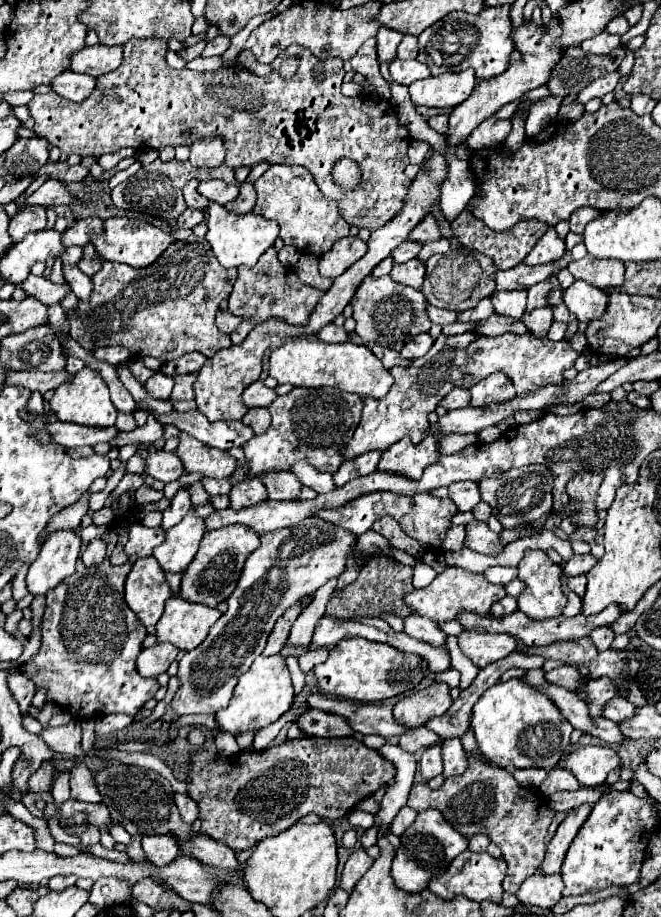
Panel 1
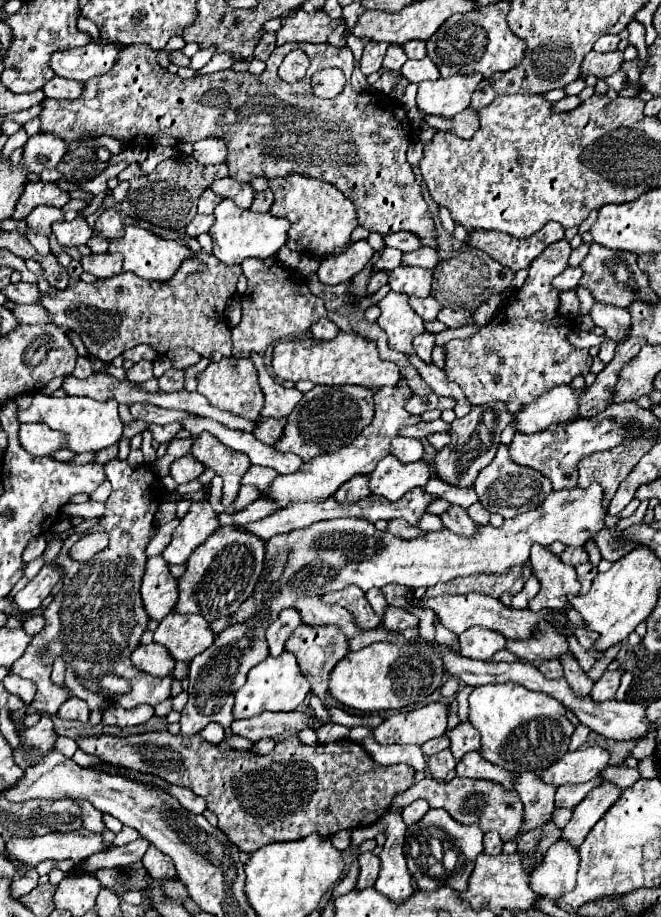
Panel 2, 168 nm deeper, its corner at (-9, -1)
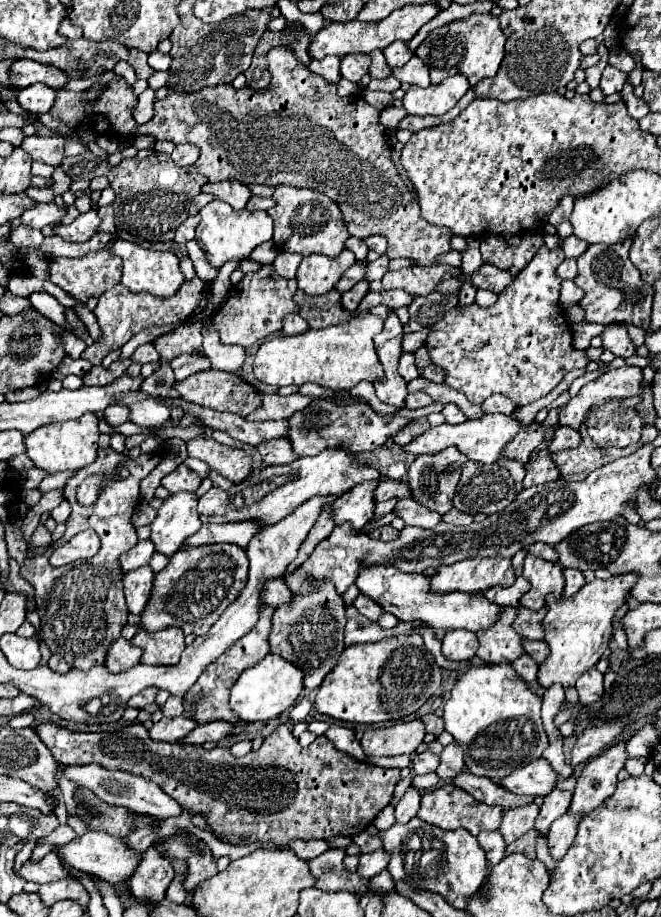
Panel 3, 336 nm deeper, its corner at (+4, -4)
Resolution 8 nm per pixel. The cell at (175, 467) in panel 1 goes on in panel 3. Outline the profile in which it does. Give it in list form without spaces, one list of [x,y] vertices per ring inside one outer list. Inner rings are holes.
[[[180,464],[174,472],[170,472],[164,480],[162,480],[162,486],[168,490],[168,492],[182,492],[182,490],[186,490],[186,492],[196,492],[198,490],[198,486],[202,484],[202,478],[194,472],[194,470],[190,470],[188,466],[184,466],[184,464]]]

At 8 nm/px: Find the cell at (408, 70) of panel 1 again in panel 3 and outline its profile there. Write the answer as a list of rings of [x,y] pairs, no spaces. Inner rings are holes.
[[[412,56],[402,68],[392,70],[392,74],[394,74],[396,78],[400,78],[400,82],[416,84],[416,86],[422,86],[422,88],[428,88],[428,86],[430,86],[428,68],[426,68],[426,64],[424,64],[418,56]]]

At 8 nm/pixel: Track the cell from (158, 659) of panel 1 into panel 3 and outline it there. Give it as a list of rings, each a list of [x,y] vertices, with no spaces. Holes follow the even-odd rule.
[[[118,638],[106,650],[104,664],[110,672],[122,672],[122,670],[128,670],[130,666],[136,666],[140,662],[140,656],[142,656],[142,650],[132,646],[128,640]]]

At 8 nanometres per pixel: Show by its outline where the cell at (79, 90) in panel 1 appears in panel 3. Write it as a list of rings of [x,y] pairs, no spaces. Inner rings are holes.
[[[32,84],[24,88],[16,100],[24,110],[30,110],[32,114],[48,114],[56,100],[56,90],[50,90],[42,84]]]

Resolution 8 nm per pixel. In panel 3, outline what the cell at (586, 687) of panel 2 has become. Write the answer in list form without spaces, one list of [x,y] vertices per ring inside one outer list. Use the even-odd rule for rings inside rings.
[[[522,640],[522,646],[526,650],[526,654],[530,654],[536,662],[542,662],[542,658],[546,658],[546,644],[542,640]]]

